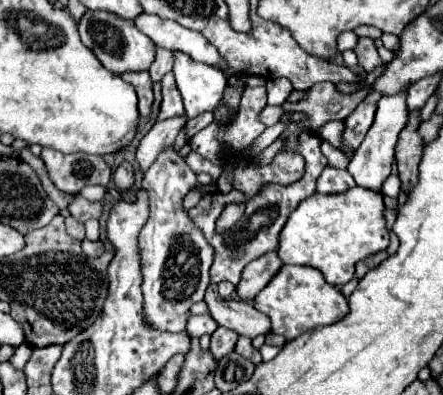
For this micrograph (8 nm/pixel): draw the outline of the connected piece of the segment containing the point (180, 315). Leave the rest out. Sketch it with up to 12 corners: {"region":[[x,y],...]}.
{"region":[[165,148],[143,174],[143,314],[185,332],[213,250],[183,210],[195,172]]}

